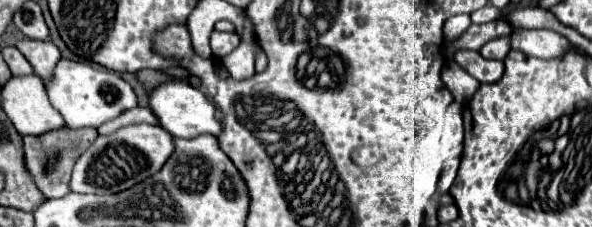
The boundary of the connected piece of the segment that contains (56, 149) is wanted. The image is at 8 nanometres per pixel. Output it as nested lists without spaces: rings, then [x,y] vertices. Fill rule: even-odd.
[[[62,127],[62,131],[48,131],[46,135],[22,135],[24,141],[24,161],[26,167],[36,183],[36,187],[42,191],[42,195],[46,199],[56,199],[56,197],[64,197],[70,193],[68,189],[68,181],[72,175],[72,167],[76,163],[76,159],[92,145],[92,141],[98,137],[94,127],[84,127],[84,129],[70,129],[70,127]]]

